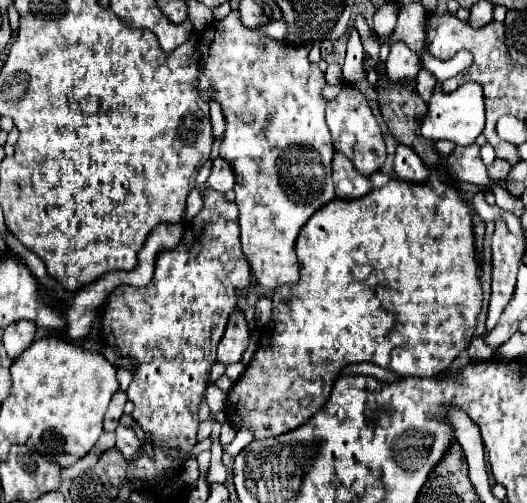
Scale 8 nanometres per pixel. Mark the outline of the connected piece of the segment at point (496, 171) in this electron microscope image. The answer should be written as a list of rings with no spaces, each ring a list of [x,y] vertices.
[[[495,159],[495,163],[493,163],[493,165],[489,165],[489,167],[487,167],[487,171],[489,171],[489,177],[491,177],[491,179],[499,181],[499,179],[505,179],[505,177],[509,175],[511,165],[507,165],[507,161]]]

